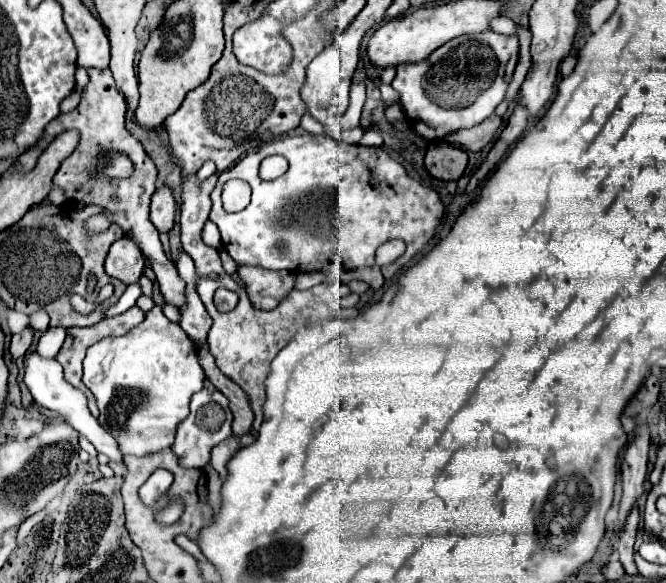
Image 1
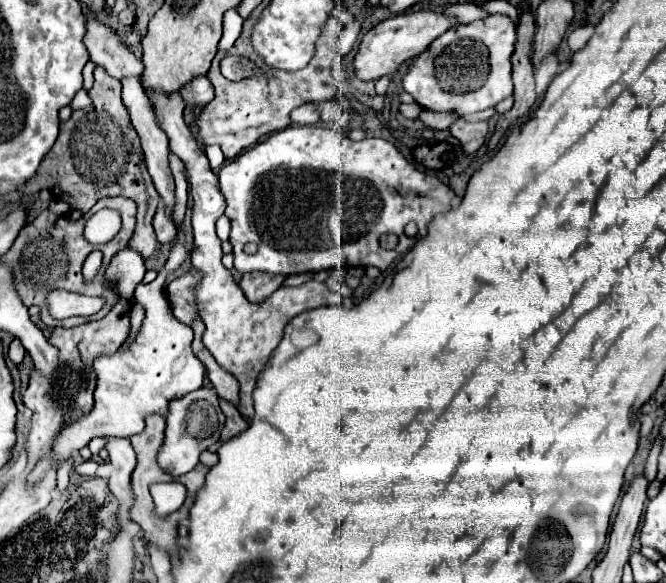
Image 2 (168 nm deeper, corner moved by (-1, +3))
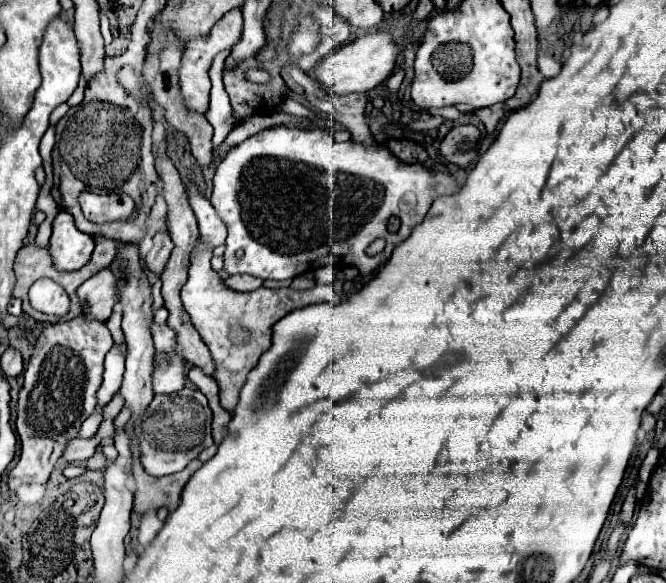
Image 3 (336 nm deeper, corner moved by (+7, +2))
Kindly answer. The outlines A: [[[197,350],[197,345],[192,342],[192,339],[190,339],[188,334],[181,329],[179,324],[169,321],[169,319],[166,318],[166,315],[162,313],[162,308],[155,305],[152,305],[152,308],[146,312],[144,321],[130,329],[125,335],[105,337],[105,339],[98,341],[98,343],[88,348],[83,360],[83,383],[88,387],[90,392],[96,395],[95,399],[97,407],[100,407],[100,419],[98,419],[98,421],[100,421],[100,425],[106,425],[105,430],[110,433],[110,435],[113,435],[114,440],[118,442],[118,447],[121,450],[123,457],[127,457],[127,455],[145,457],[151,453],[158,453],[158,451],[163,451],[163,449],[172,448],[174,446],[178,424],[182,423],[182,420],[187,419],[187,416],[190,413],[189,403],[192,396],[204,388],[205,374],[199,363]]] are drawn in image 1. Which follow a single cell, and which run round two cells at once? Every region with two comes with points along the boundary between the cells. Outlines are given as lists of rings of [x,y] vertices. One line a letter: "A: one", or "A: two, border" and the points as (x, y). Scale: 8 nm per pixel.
A: one

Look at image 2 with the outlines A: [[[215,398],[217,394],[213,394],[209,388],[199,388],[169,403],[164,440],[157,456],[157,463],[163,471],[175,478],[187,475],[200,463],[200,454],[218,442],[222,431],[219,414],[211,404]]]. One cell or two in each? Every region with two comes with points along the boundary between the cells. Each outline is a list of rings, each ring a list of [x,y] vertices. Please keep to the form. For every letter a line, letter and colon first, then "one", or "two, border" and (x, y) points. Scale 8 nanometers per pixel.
A: one

